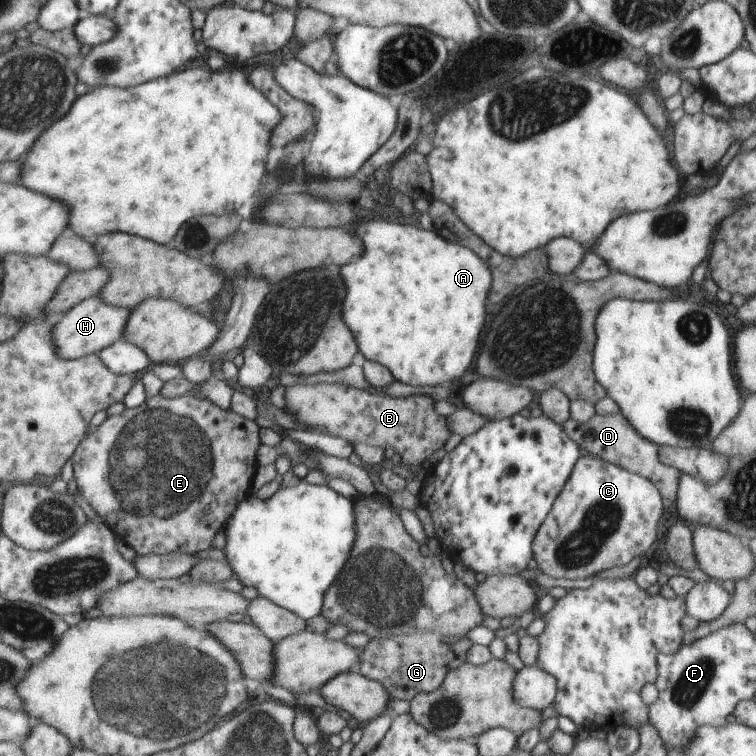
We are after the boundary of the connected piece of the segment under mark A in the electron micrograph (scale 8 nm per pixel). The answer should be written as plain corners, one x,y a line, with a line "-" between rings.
383,219
373,220
369,222
361,222
356,229
356,236
364,242
366,250
362,256
358,256
358,260
342,266
340,274
346,282
346,304
341,304
342,310
346,306
346,312
341,312
342,320
344,324
350,328
350,332
354,334
354,340
356,340
356,346
358,350
363,354
366,360
370,362
377,362
382,364
384,368
392,373
395,380
403,382
404,384
410,384
410,386
438,386
438,384
444,385
444,382
451,383
453,380
457,380
468,372
468,368
472,366
474,362
474,356
478,352
478,344
480,344
480,334
482,334
482,328
486,324
486,300
488,300
488,294
490,294
490,288
492,288
493,280
493,268
488,268
488,265
478,254
474,254
470,248
464,248
464,246
458,246
456,242
446,240
442,238
435,230
424,230
420,226
412,226
412,224
400,224
400,222
387,222

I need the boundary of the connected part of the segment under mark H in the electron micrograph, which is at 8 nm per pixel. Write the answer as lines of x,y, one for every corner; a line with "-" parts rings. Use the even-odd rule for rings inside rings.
96,295
76,304
54,324
54,335
56,350
59,356
70,360
96,355
104,348
120,340
124,336
127,323
130,322
131,309
120,308
116,305
109,305

